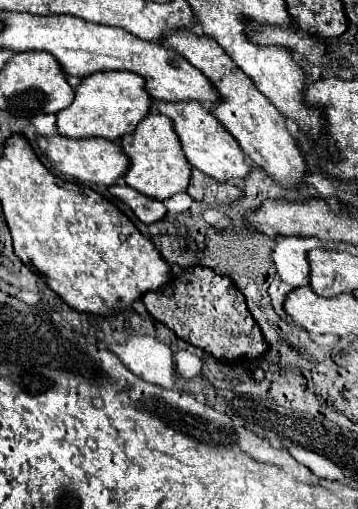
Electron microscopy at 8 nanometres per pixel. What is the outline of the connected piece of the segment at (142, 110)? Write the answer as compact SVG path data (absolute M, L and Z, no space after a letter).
M99 71L93 73L75 87L73 103L57 113L57 129L65 137L105 137L117 141L123 135L135 131L137 123L149 113L151 97L145 91L145 79L129 71Z

